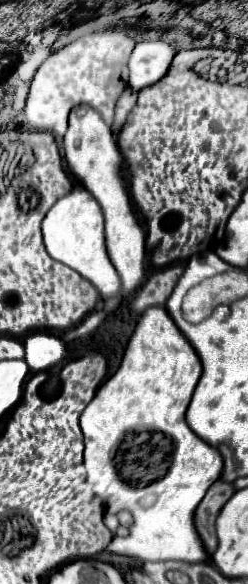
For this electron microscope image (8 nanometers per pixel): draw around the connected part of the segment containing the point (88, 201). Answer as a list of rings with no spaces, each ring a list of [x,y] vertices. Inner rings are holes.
[[[76,185],[70,195],[64,195],[54,203],[48,215],[42,221],[44,245],[48,253],[68,267],[76,269],[82,277],[86,277],[102,295],[102,299],[114,297],[120,291],[120,279],[116,269],[110,265],[106,247],[104,247],[104,217],[98,201],[82,187]]]

